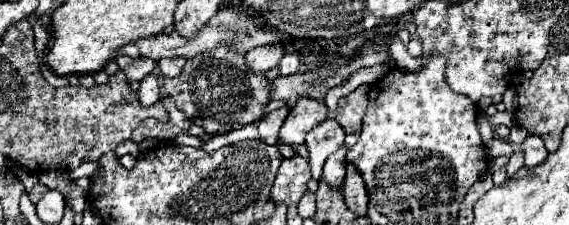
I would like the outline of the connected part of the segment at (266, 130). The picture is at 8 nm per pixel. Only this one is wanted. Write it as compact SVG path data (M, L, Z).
M282 105L280 109L270 111L264 119L260 119L260 121L256 123L260 141L264 141L264 143L268 143L268 145L276 145L276 143L278 143L278 131L280 131L280 125L284 123L288 111L290 111L290 109L288 109L286 105Z

